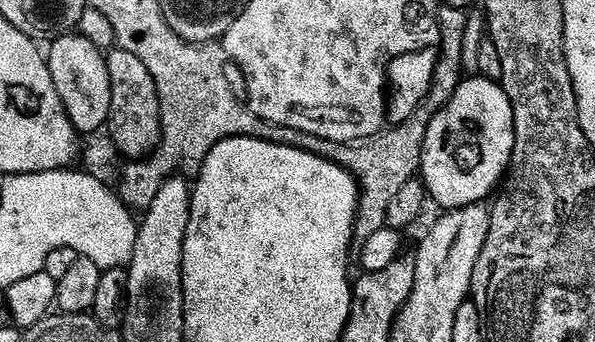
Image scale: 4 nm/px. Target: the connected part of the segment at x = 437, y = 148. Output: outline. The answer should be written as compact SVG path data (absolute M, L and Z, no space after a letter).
M475 75L472 81L464 80L451 97L451 101L431 119L427 126L427 138L423 143L423 166L421 172L421 181L427 184L430 198L440 205L444 210L450 211L454 209L465 208L467 205L477 205L486 202L491 192L504 180L505 174L512 166L512 158L515 155L515 109L511 105L511 101L507 98L507 93L503 89L502 84L498 80L482 75Z

